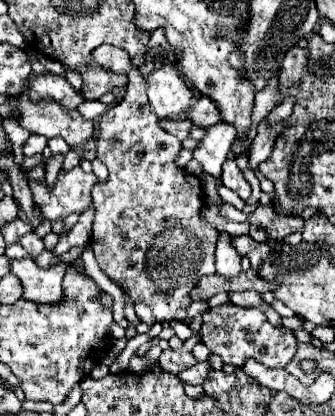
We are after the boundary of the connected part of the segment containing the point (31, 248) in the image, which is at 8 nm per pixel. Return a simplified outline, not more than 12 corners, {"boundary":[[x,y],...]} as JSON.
{"boundary":[[34,232],[22,236],[20,244],[30,256],[44,252],[44,242]]}

